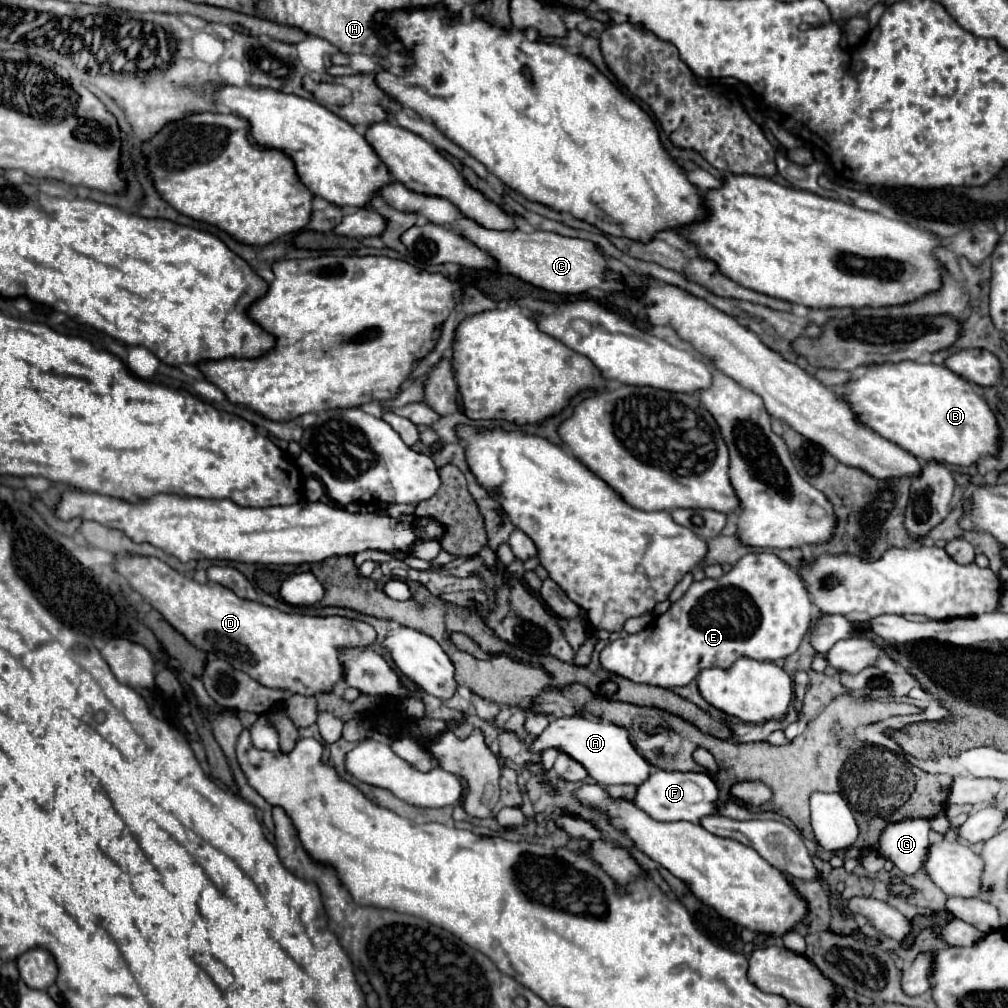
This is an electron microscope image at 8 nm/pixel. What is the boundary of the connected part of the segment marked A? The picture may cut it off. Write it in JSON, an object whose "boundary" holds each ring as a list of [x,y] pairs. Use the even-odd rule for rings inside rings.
{"boundary":[[[569,717],[569,719],[553,719],[547,729],[537,735],[529,743],[531,753],[543,753],[547,749],[557,749],[559,753],[569,755],[577,763],[581,763],[587,773],[599,783],[599,785],[613,785],[613,783],[631,783],[639,785],[649,777],[651,765],[633,749],[629,735],[623,727],[603,721],[591,721],[583,717]]]}

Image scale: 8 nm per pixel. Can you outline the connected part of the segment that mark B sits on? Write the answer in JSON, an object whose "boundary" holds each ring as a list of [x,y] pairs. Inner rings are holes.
{"boundary":[[[917,361],[871,365],[861,379],[851,379],[847,383],[843,397],[851,403],[861,423],[871,427],[881,437],[897,443],[905,451],[913,453],[921,463],[937,461],[943,465],[969,467],[979,459],[997,457],[1003,443],[1003,429],[997,421],[995,411],[979,393],[973,391],[973,385],[967,379],[955,375],[945,365]]]}

